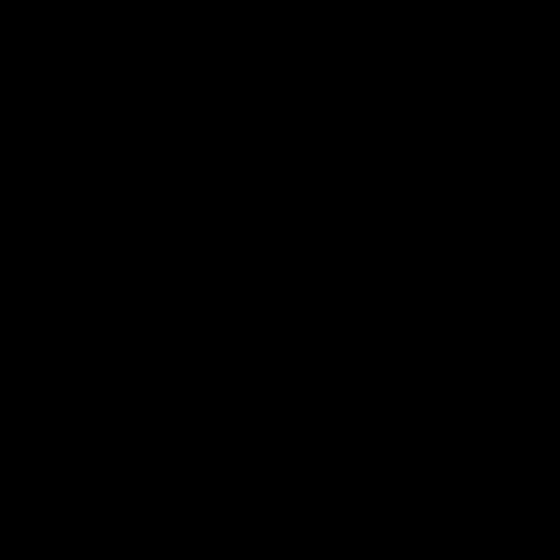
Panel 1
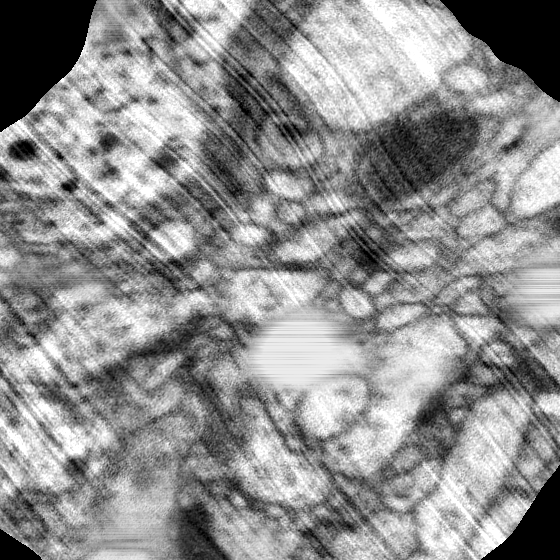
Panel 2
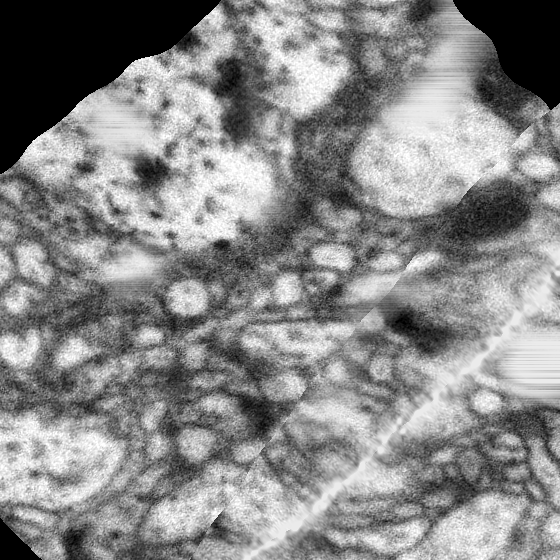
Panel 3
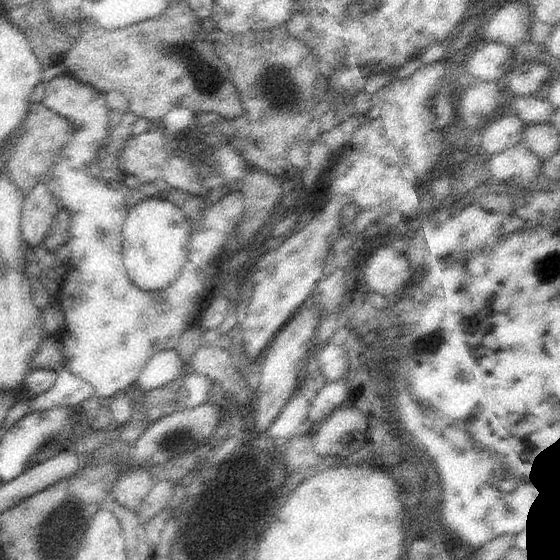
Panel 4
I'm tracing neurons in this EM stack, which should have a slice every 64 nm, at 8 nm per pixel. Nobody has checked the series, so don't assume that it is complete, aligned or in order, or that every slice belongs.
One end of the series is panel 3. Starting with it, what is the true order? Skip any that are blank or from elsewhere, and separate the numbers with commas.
3, 2, 4

